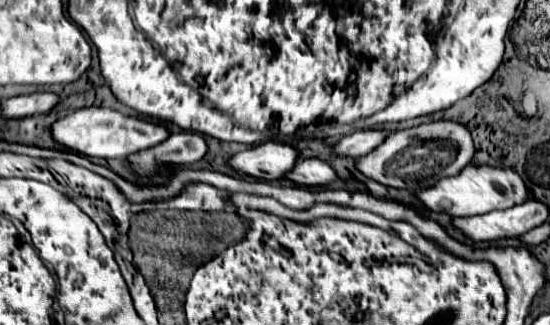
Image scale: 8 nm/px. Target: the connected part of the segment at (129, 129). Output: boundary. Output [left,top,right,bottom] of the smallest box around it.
[50,108,168,158]

